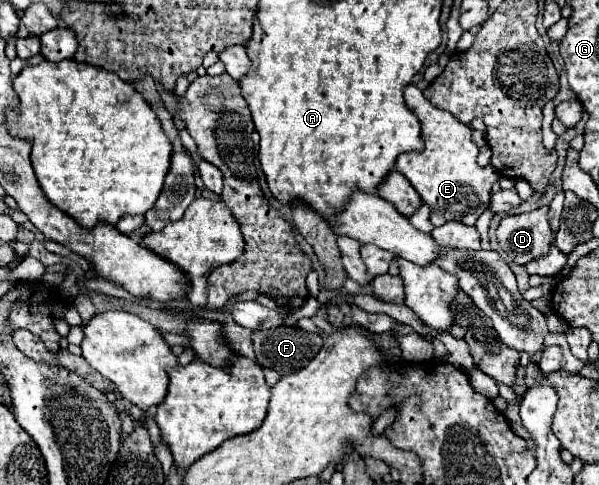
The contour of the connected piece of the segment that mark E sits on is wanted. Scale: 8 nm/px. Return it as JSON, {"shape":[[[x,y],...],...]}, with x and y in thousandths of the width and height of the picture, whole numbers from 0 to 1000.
{"shape":[[[683,173],[676,181],[676,210],[703,247],[703,280],[710,305],[703,313],[669,318],[659,334],[659,351],[669,355],[699,396],[703,412],[733,433],[743,454],[763,454],[790,466],[796,445],[816,425],[820,384],[826,371],[833,371],[833,359],[823,342],[806,346],[793,334],[800,305],[786,289],[786,264],[770,256],[756,235],[723,219],[696,177]]]}

